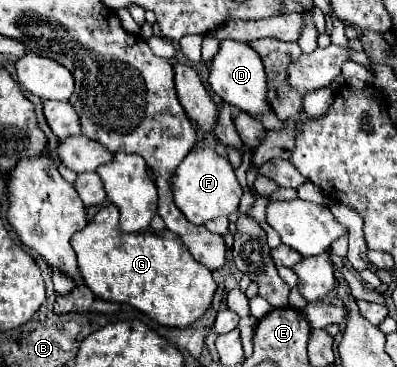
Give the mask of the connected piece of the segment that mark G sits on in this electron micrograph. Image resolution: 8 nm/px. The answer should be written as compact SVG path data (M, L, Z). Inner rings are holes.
M104 205L100 211L94 215L94 219L80 231L74 233L70 239L76 255L78 255L78 267L82 273L84 283L90 287L90 291L104 299L104 301L114 301L114 303L128 303L140 311L144 311L148 317L158 321L160 325L166 327L188 327L192 325L198 317L204 315L204 311L210 307L210 301L216 291L216 281L212 279L212 273L208 267L198 263L190 251L184 247L180 237L168 229L154 233L154 231L144 231L144 233L124 233L120 231L120 213L116 207Z

